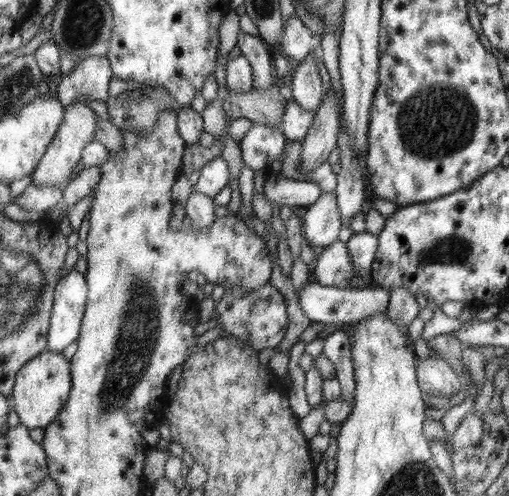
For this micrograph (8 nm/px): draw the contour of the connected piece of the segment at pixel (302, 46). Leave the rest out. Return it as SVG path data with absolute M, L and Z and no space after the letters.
M297 16L289 18L284 29L283 40L281 40L281 53L294 65L302 63L302 60L312 51L319 50L320 36L313 36Z

